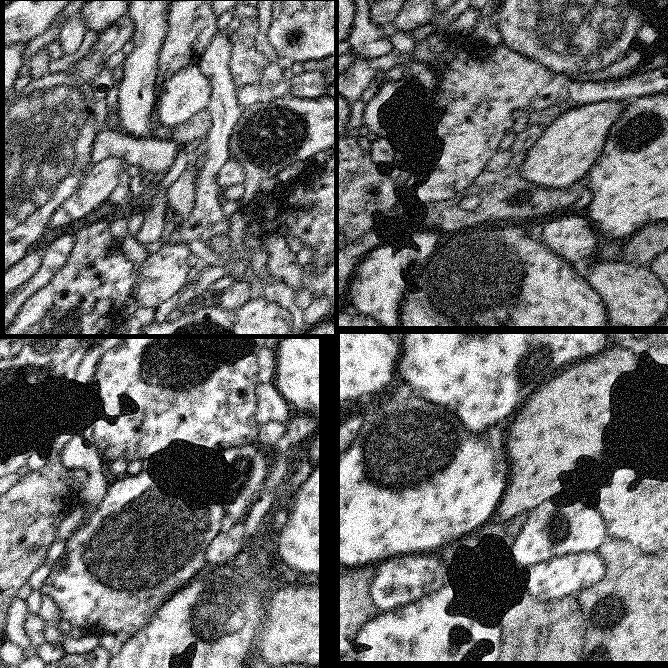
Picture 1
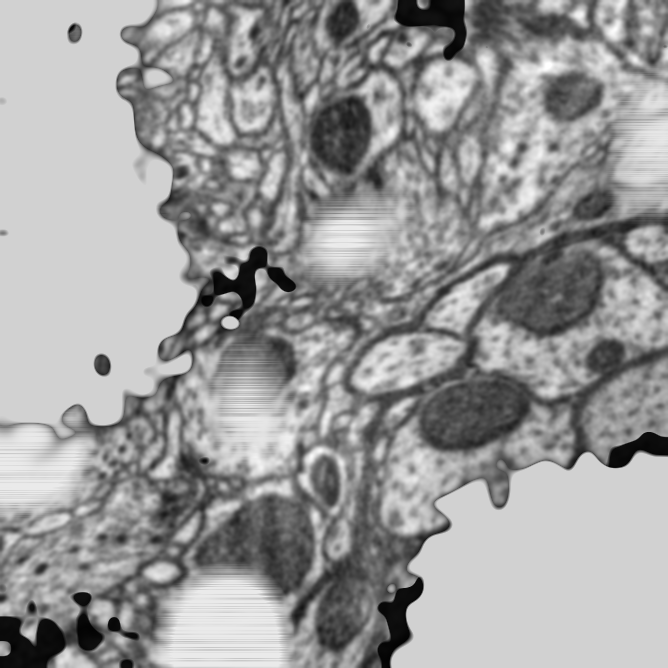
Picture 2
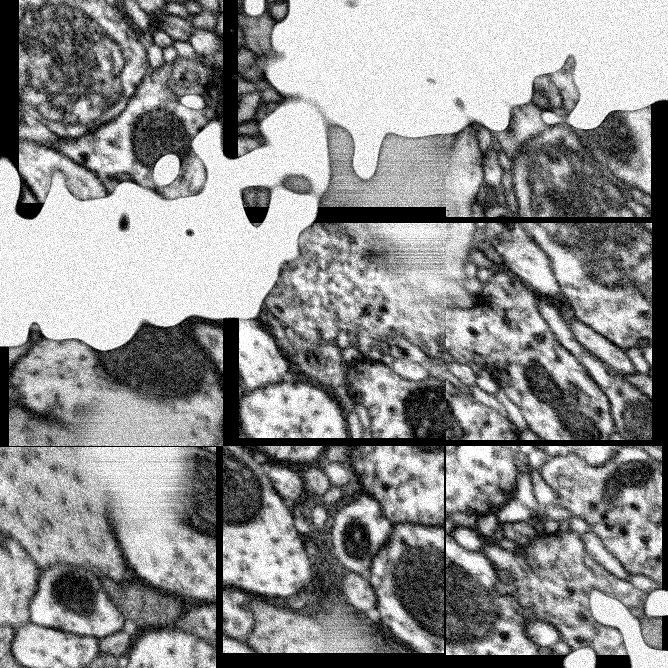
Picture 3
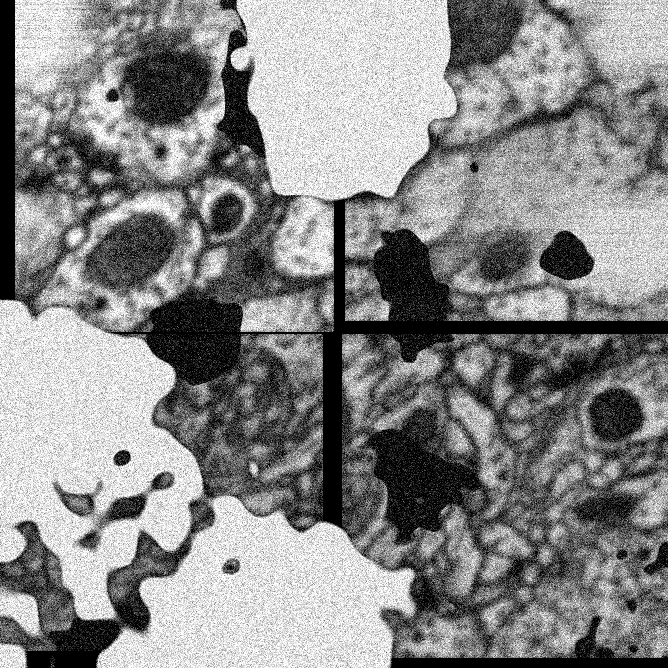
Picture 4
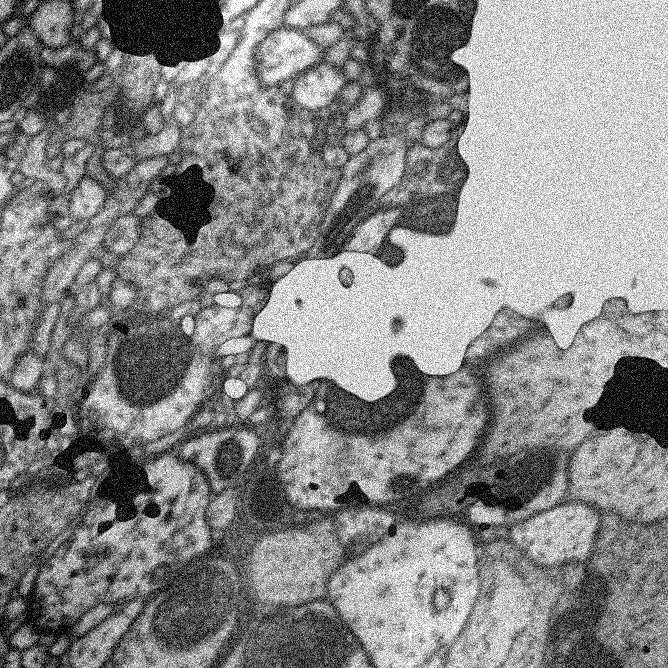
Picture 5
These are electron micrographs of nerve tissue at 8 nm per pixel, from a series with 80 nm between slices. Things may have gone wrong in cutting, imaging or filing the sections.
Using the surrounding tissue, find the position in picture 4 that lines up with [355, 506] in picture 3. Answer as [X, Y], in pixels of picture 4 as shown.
[229, 178]

